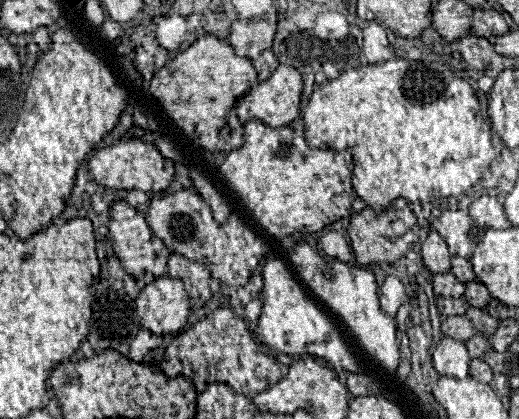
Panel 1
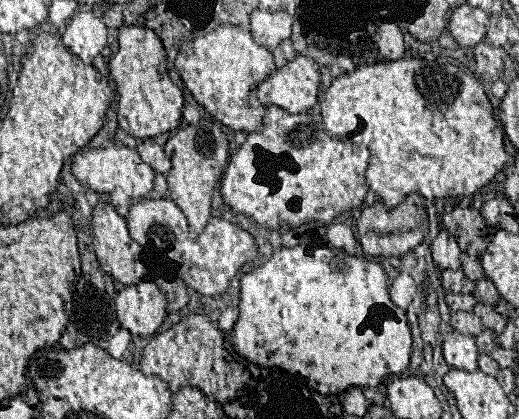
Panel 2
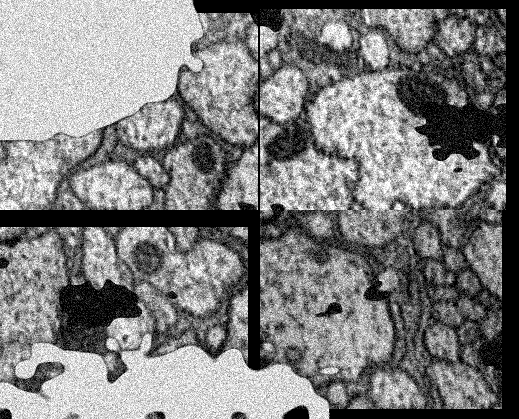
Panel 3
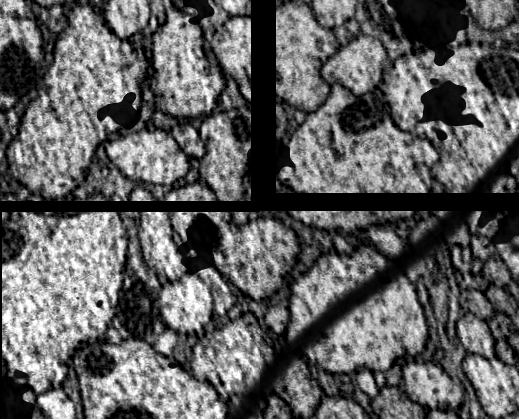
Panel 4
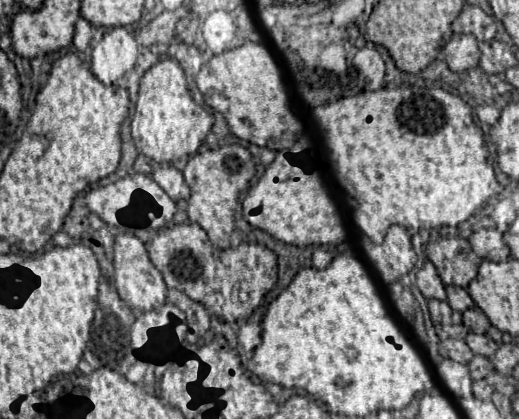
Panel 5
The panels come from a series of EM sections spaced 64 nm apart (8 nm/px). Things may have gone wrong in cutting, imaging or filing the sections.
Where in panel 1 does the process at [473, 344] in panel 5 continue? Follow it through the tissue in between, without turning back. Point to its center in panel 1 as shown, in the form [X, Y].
[484, 323]

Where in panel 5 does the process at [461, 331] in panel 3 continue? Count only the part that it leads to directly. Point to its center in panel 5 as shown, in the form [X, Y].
[480, 367]

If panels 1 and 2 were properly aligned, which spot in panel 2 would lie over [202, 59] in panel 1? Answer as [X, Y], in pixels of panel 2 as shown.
[223, 42]

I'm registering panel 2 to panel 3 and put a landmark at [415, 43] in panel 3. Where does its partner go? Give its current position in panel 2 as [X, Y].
[428, 34]

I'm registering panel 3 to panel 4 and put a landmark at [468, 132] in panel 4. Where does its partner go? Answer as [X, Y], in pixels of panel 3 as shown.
[388, 156]

